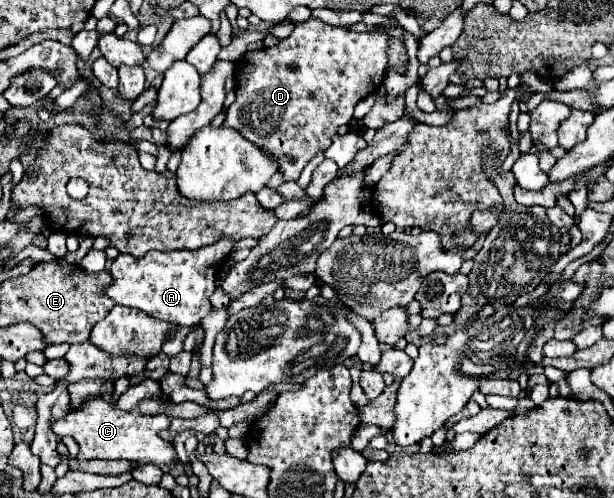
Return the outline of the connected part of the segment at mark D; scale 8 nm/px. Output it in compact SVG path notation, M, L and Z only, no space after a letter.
M311 16L309 20L305 22L299 22L295 24L295 30L289 38L281 40L277 46L273 48L261 48L261 50L255 50L255 52L247 52L243 54L237 62L235 62L235 102L225 110L225 122L223 126L227 128L233 128L237 132L241 132L247 140L251 140L255 146L263 148L263 152L271 158L277 160L279 168L277 172L283 174L283 180L289 182L289 180L297 180L301 170L307 166L307 162L321 150L327 150L329 144L331 144L331 138L337 134L337 128L343 126L343 124L349 124L351 118L353 118L353 108L359 100L367 98L369 94L375 94L379 90L379 86L383 84L383 78L385 78L385 72L387 72L387 42L389 42L389 36L385 32L365 32L365 34L359 34L359 32L353 32L353 30L347 30L347 28L337 28L337 26L329 26L321 20L317 20L315 16Z

